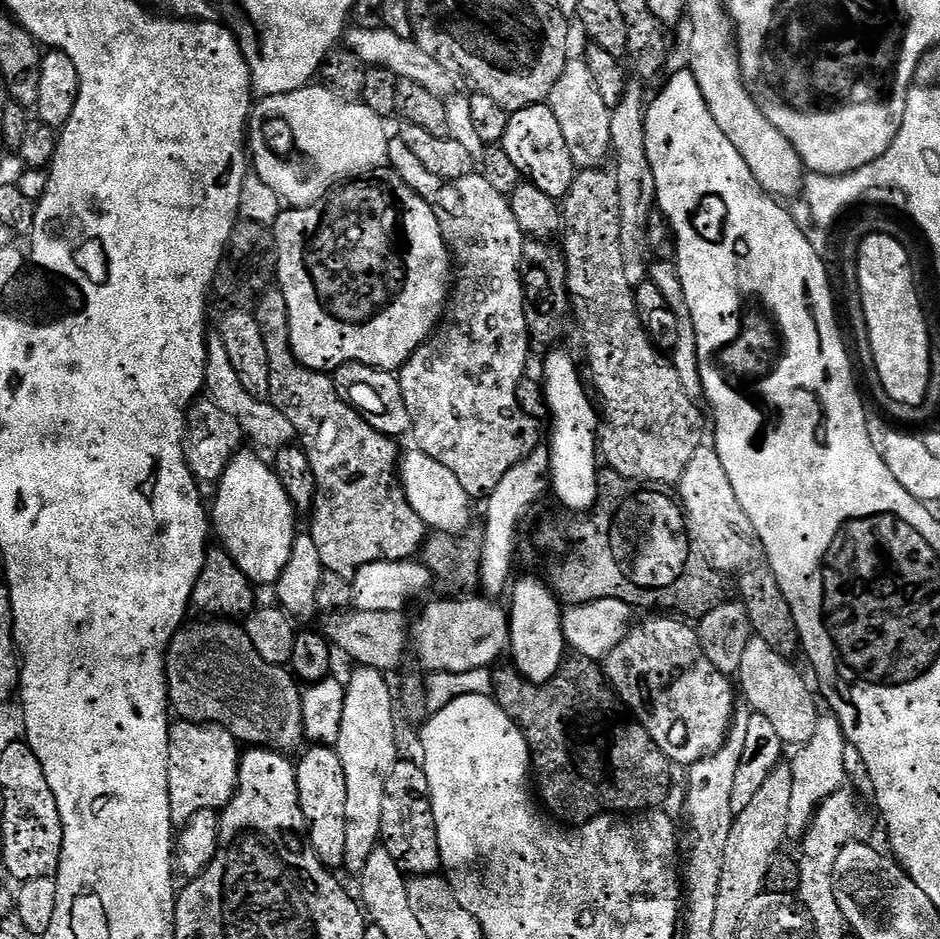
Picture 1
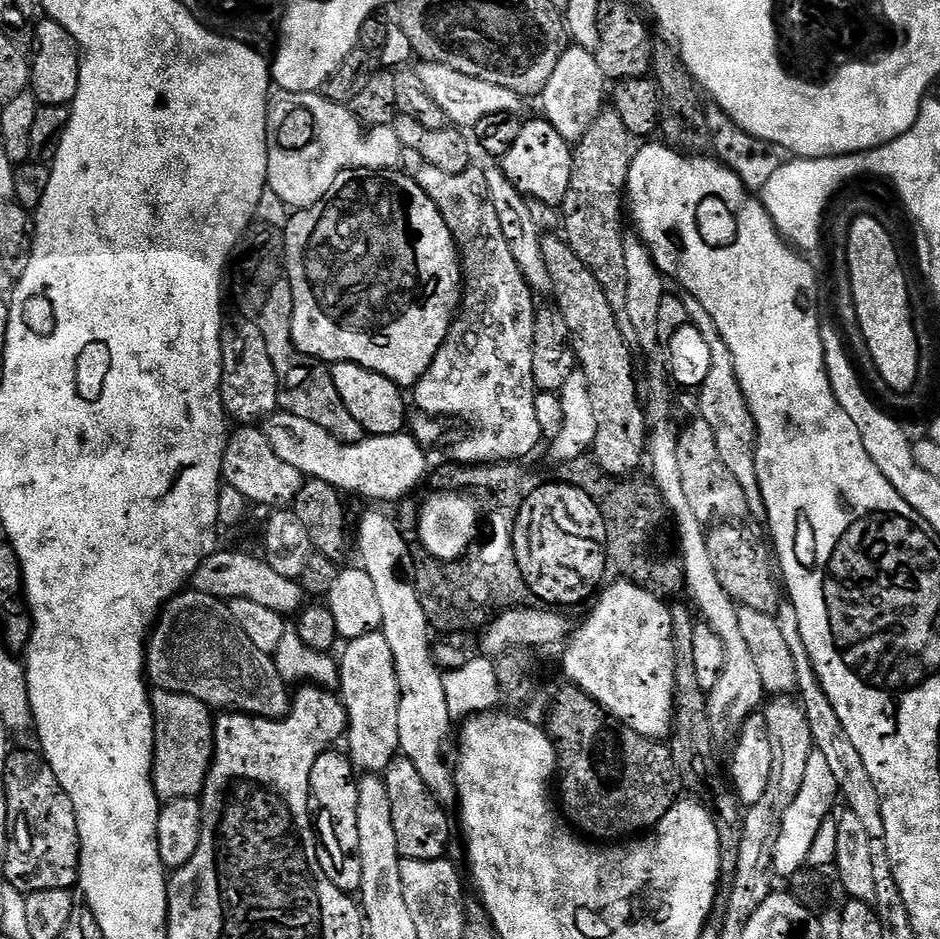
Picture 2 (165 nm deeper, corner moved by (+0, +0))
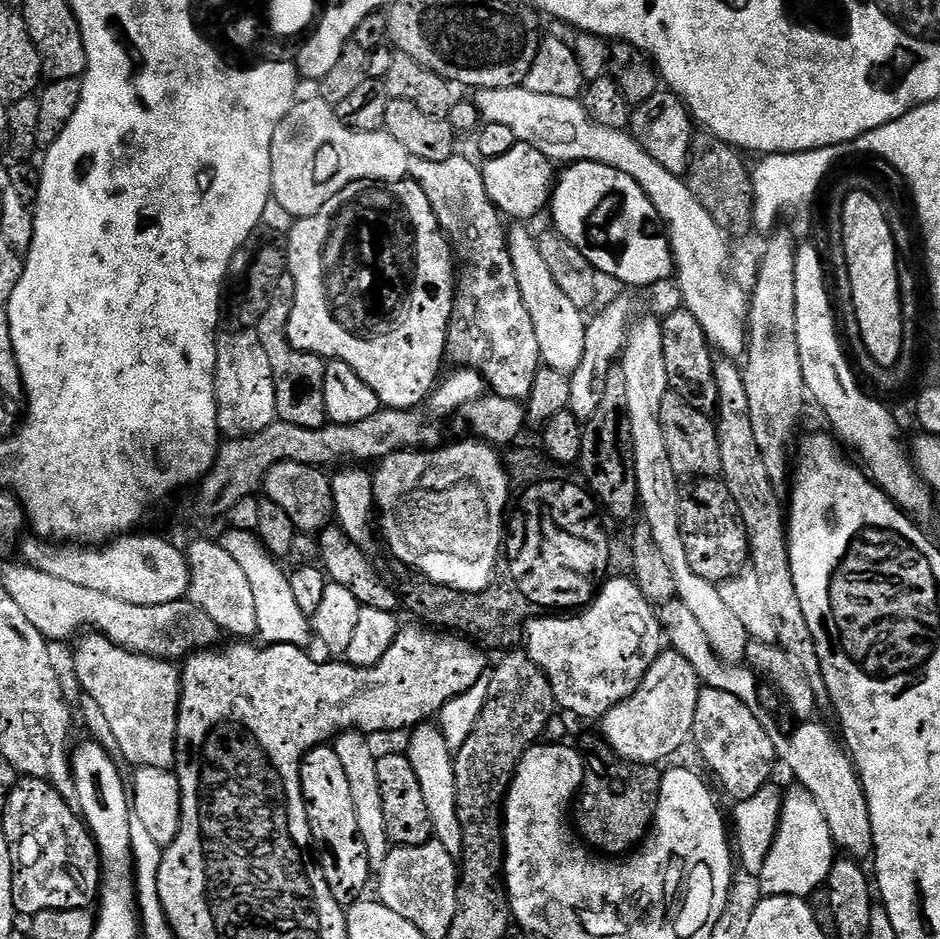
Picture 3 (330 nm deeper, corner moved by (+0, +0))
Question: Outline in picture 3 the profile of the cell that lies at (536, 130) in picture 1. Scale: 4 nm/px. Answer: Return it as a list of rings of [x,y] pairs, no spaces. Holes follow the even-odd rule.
[[[517,142],[514,150],[502,154],[493,160],[484,160],[482,164],[484,185],[490,202],[496,211],[505,217],[513,216],[516,222],[529,222],[540,211],[549,207],[552,190],[558,179],[557,169],[542,150],[534,150],[534,146]]]

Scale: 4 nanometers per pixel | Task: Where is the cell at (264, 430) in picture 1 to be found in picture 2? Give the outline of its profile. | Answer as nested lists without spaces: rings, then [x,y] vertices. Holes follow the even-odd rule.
[[[273,414],[263,421],[262,431],[266,442],[270,442],[270,450],[282,459],[282,462],[302,473],[307,479],[324,481],[339,492],[358,494],[370,500],[394,502],[408,495],[426,474],[428,462],[425,449],[417,443],[407,431],[395,432],[389,436],[368,436],[356,444],[343,444],[335,440],[322,426],[314,426],[314,422],[306,422],[306,418],[294,418],[287,414]]]

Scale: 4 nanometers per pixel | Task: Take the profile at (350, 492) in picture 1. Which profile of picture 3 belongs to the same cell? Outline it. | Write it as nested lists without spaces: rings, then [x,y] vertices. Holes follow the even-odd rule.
[[[285,274],[278,282],[270,302],[259,313],[254,330],[262,342],[262,350],[266,350],[266,358],[270,358],[270,370],[274,370],[276,383],[276,414],[283,423],[302,426],[303,428],[323,428],[329,423],[326,414],[326,363],[323,356],[315,356],[313,352],[298,350],[288,337],[290,314],[294,310],[296,287],[294,278]]]

